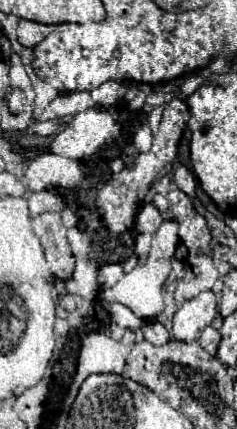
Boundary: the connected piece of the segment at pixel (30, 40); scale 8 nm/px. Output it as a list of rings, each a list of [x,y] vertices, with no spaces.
[[[20,21],[16,27],[16,39],[22,47],[34,47],[38,45],[48,33],[52,31],[50,25],[42,25],[42,23],[30,23],[30,21]]]

